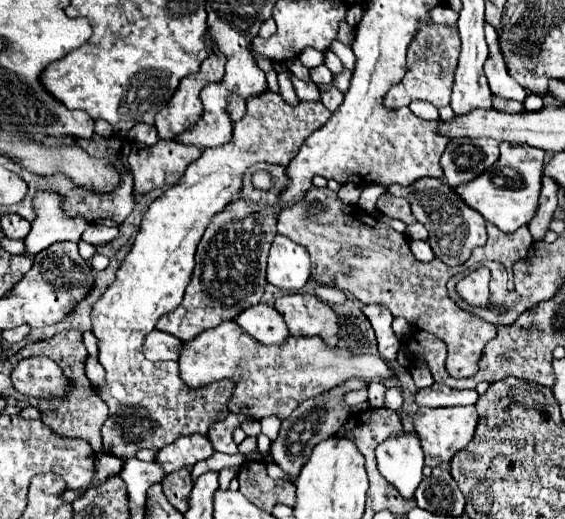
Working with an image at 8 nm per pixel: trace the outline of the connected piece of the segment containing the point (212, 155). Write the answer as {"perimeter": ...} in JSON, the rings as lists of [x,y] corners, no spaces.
{"perimeter":[[[265,91],[263,95],[255,95],[247,101],[247,113],[241,121],[233,125],[233,137],[229,143],[215,147],[215,149],[205,149],[199,159],[195,159],[187,169],[181,181],[173,187],[169,187],[159,199],[151,203],[147,213],[143,215],[141,221],[141,231],[135,239],[135,245],[131,253],[125,257],[123,265],[117,271],[115,283],[101,295],[101,299],[93,305],[91,311],[91,321],[93,321],[93,335],[97,337],[97,347],[99,347],[99,359],[101,365],[105,367],[105,383],[101,387],[94,386],[95,393],[107,403],[109,407],[109,417],[107,423],[103,423],[101,439],[103,439],[103,453],[129,459],[135,457],[139,449],[155,449],[159,451],[161,447],[173,443],[175,439],[183,435],[207,435],[207,429],[223,421],[229,415],[227,403],[231,399],[233,383],[231,381],[217,381],[211,385],[205,385],[197,391],[185,387],[185,383],[179,377],[179,363],[175,361],[163,361],[163,363],[153,363],[147,361],[141,347],[143,339],[149,331],[153,331],[153,323],[157,319],[173,309],[179,307],[183,293],[191,281],[191,273],[195,269],[195,249],[197,243],[201,241],[205,227],[209,225],[211,217],[219,211],[223,211],[243,189],[243,173],[255,165],[257,161],[267,161],[275,165],[287,165],[315,129],[323,127],[327,119],[331,117],[331,111],[321,103],[321,101],[307,101],[307,103],[297,103],[289,105],[279,93]]]}

